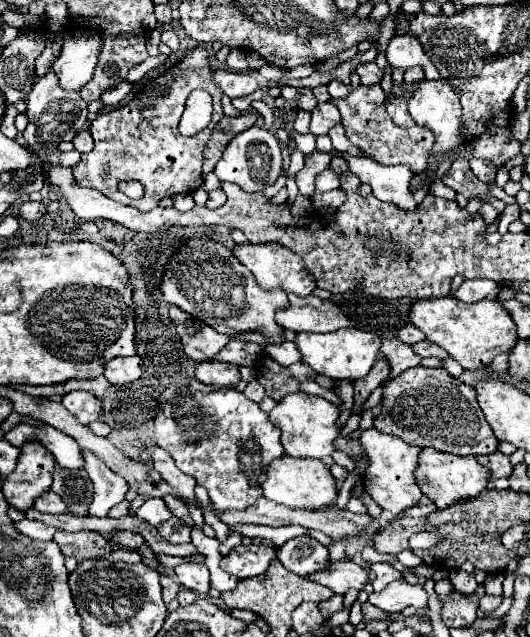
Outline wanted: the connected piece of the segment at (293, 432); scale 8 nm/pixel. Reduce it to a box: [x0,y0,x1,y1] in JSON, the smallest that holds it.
[269,392,339,458]

